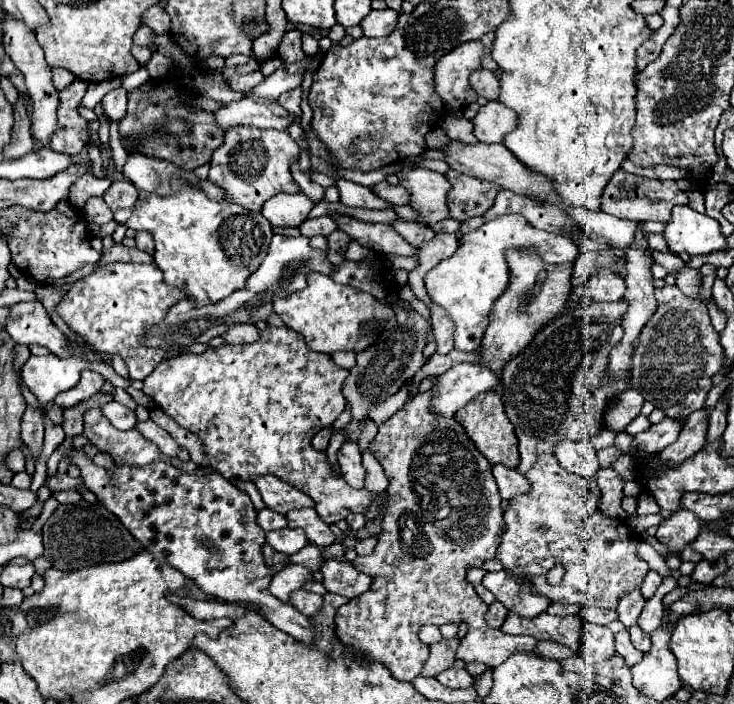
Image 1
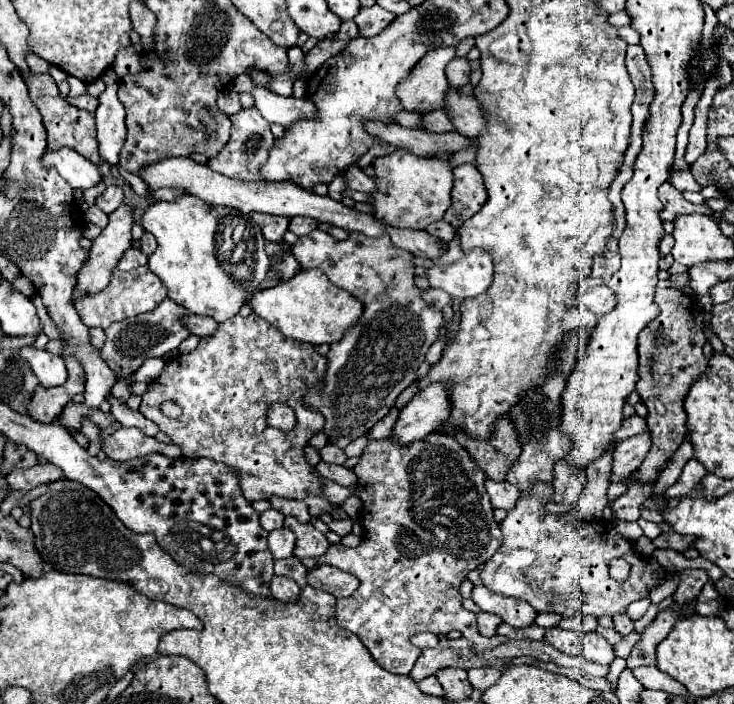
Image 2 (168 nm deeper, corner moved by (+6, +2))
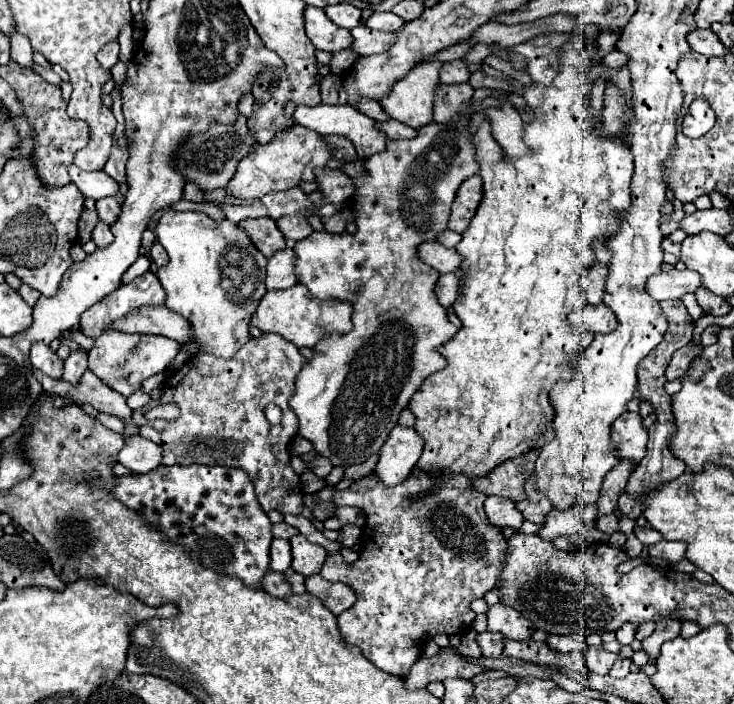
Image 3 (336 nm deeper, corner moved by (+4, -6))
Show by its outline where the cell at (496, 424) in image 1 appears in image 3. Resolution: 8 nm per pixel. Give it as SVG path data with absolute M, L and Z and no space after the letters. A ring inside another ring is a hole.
M529 451L495 467L489 475L473 479L473 487L485 495L497 495L513 503L523 501L525 481L533 475L537 451Z

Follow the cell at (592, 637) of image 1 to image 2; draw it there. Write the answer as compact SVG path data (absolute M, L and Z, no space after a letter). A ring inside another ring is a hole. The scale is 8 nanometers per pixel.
M597 631L585 633L585 637L583 637L583 655L585 655L587 661L601 663L601 665L609 665L615 657L613 647Z

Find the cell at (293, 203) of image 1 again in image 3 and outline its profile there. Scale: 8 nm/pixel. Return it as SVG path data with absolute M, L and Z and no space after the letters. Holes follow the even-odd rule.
M261 217L261 219L245 219L239 223L239 229L243 229L249 237L251 243L269 259L273 257L277 251L285 249L285 239L281 235L281 231L277 229L275 221L271 221L269 217Z

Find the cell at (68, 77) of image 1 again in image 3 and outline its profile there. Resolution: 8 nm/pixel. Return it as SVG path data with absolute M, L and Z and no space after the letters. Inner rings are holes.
M11 33L11 59L17 61L19 65L33 67L33 49L31 43L25 35L21 33Z

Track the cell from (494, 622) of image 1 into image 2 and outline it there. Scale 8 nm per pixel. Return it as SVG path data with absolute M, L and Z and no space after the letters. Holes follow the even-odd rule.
M483 611L477 615L477 627L485 637L493 637L499 623L501 623L501 617L497 617L497 615L489 615L489 613L483 613Z

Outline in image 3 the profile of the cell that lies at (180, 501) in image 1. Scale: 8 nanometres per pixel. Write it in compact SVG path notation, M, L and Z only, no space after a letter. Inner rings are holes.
M159 465L145 475L117 477L113 495L129 509L141 513L147 523L155 523L173 543L183 545L203 567L237 575L251 587L261 585L269 569L271 521L253 493L251 479L241 469L219 465Z

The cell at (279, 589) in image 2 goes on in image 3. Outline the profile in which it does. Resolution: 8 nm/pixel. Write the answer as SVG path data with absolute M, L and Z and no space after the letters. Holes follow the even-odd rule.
M271 569L267 571L267 575L261 581L261 589L265 589L273 597L287 597L291 593L291 585L285 581L283 573L275 573Z

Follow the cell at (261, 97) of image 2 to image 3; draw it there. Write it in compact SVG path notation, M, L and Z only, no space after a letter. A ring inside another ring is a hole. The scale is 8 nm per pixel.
M315 105L315 107L297 107L295 109L295 121L307 129L313 129L321 135L343 135L347 139L353 141L359 157L369 157L373 153L379 153L383 147L385 147L385 141L387 141L387 135L377 131L375 129L375 121L369 119L367 115L359 113L355 107L351 105Z

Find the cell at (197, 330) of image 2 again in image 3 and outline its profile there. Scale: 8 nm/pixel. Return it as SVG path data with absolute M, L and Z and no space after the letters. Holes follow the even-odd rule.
M143 305L143 309L135 309L135 313L129 313L123 317L123 321L115 321L111 329L119 329L125 333L151 333L151 335L163 335L169 339L175 339L179 343L191 341L191 325L185 317L177 315L175 311L153 305Z

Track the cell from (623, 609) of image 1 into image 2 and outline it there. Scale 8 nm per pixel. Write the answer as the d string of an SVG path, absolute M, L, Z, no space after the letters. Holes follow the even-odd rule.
M619 613L617 617L613 617L613 623L615 623L615 629L621 633L621 635L627 635L633 631L633 621L629 619L627 613Z

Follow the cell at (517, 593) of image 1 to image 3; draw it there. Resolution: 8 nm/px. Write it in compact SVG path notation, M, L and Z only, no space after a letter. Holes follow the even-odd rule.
M491 605L489 613L487 613L487 631L491 633L503 633L507 639L515 639L515 641L523 641L529 639L533 633L533 625L531 621L527 621L521 613L517 613L515 609L507 607L507 605Z

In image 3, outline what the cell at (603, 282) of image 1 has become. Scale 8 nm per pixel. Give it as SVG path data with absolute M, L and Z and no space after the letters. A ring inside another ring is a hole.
M585 305L581 311L573 311L569 321L591 333L611 333L619 325L615 313L605 305Z

